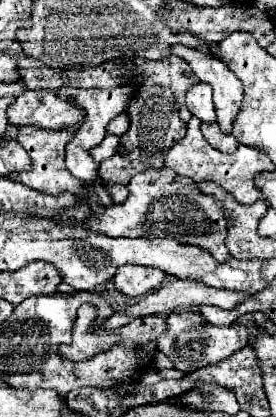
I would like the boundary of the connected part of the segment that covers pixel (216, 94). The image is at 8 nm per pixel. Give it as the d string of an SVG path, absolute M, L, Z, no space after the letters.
M171 47L171 53L185 59L191 71L203 81L213 87L213 103L217 111L217 125L223 133L233 133L235 115L239 113L243 101L243 85L239 79L227 69L225 63L219 59L205 55L195 49L187 47Z

